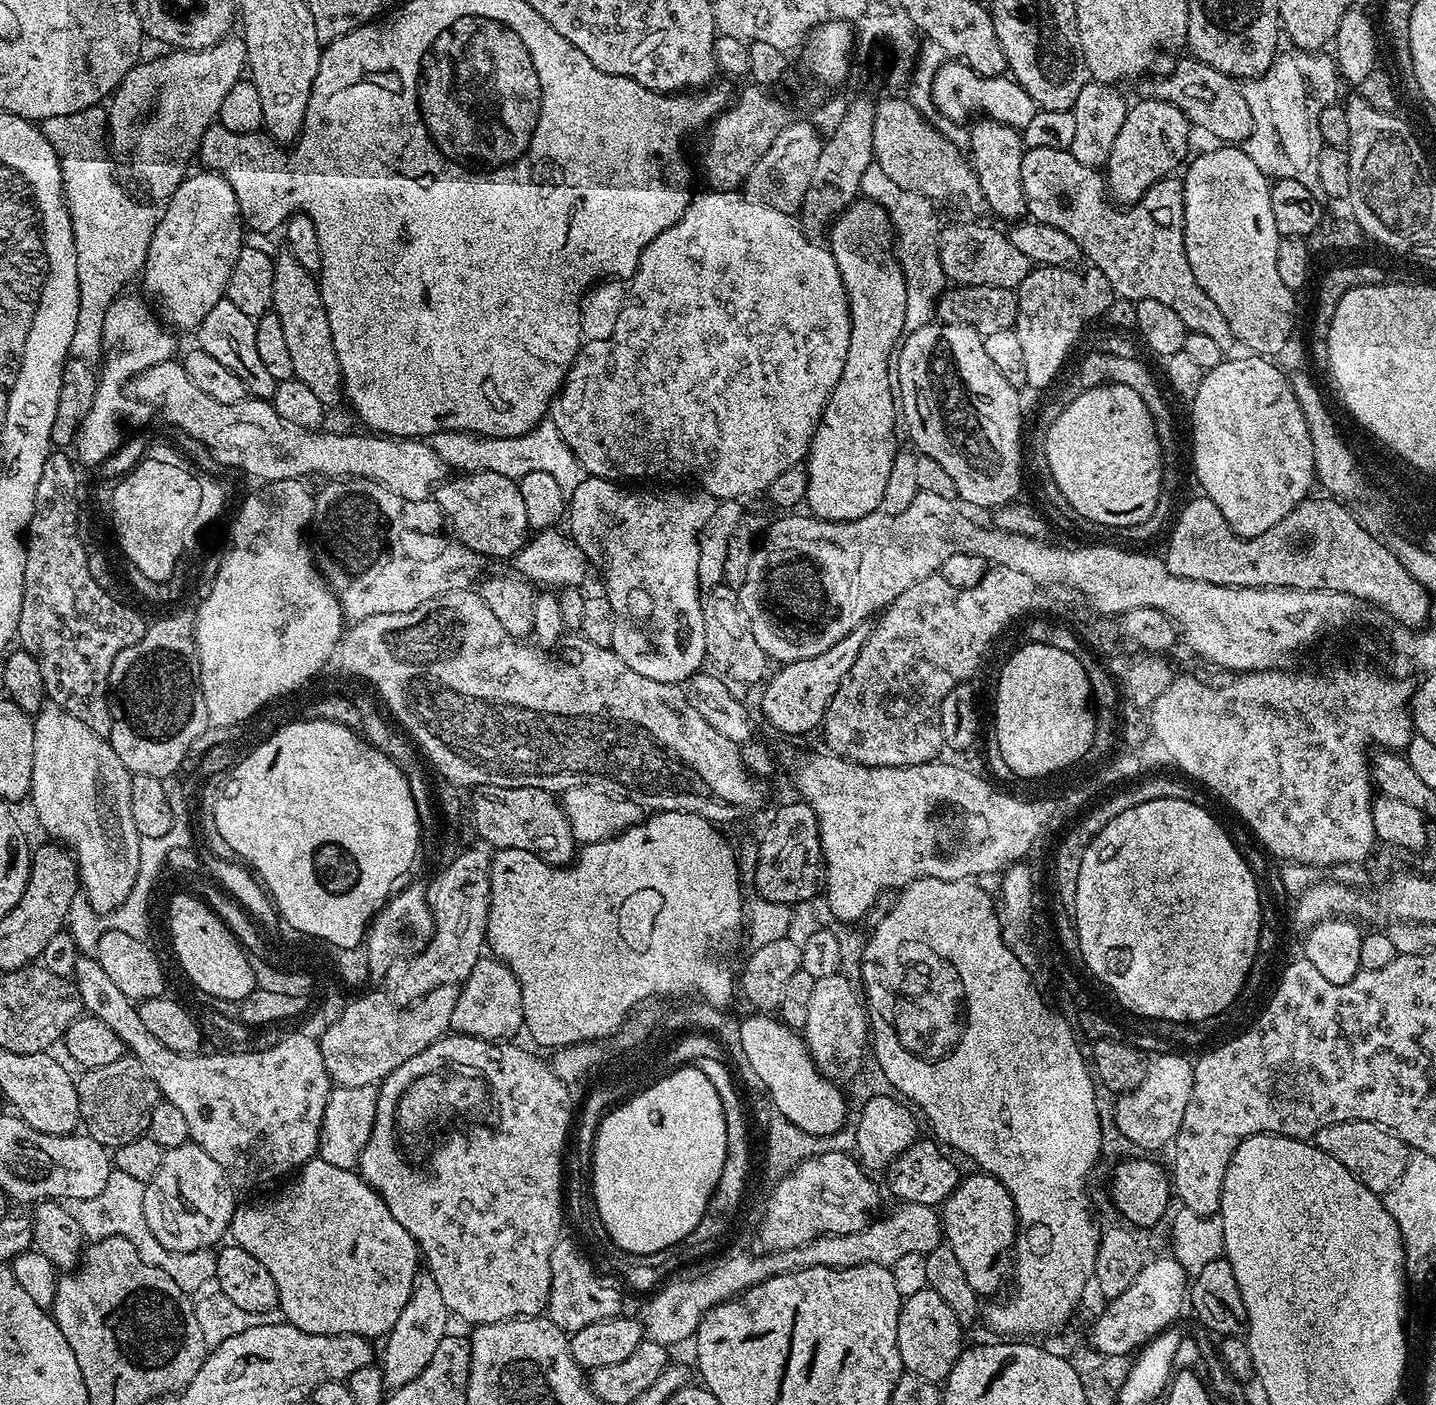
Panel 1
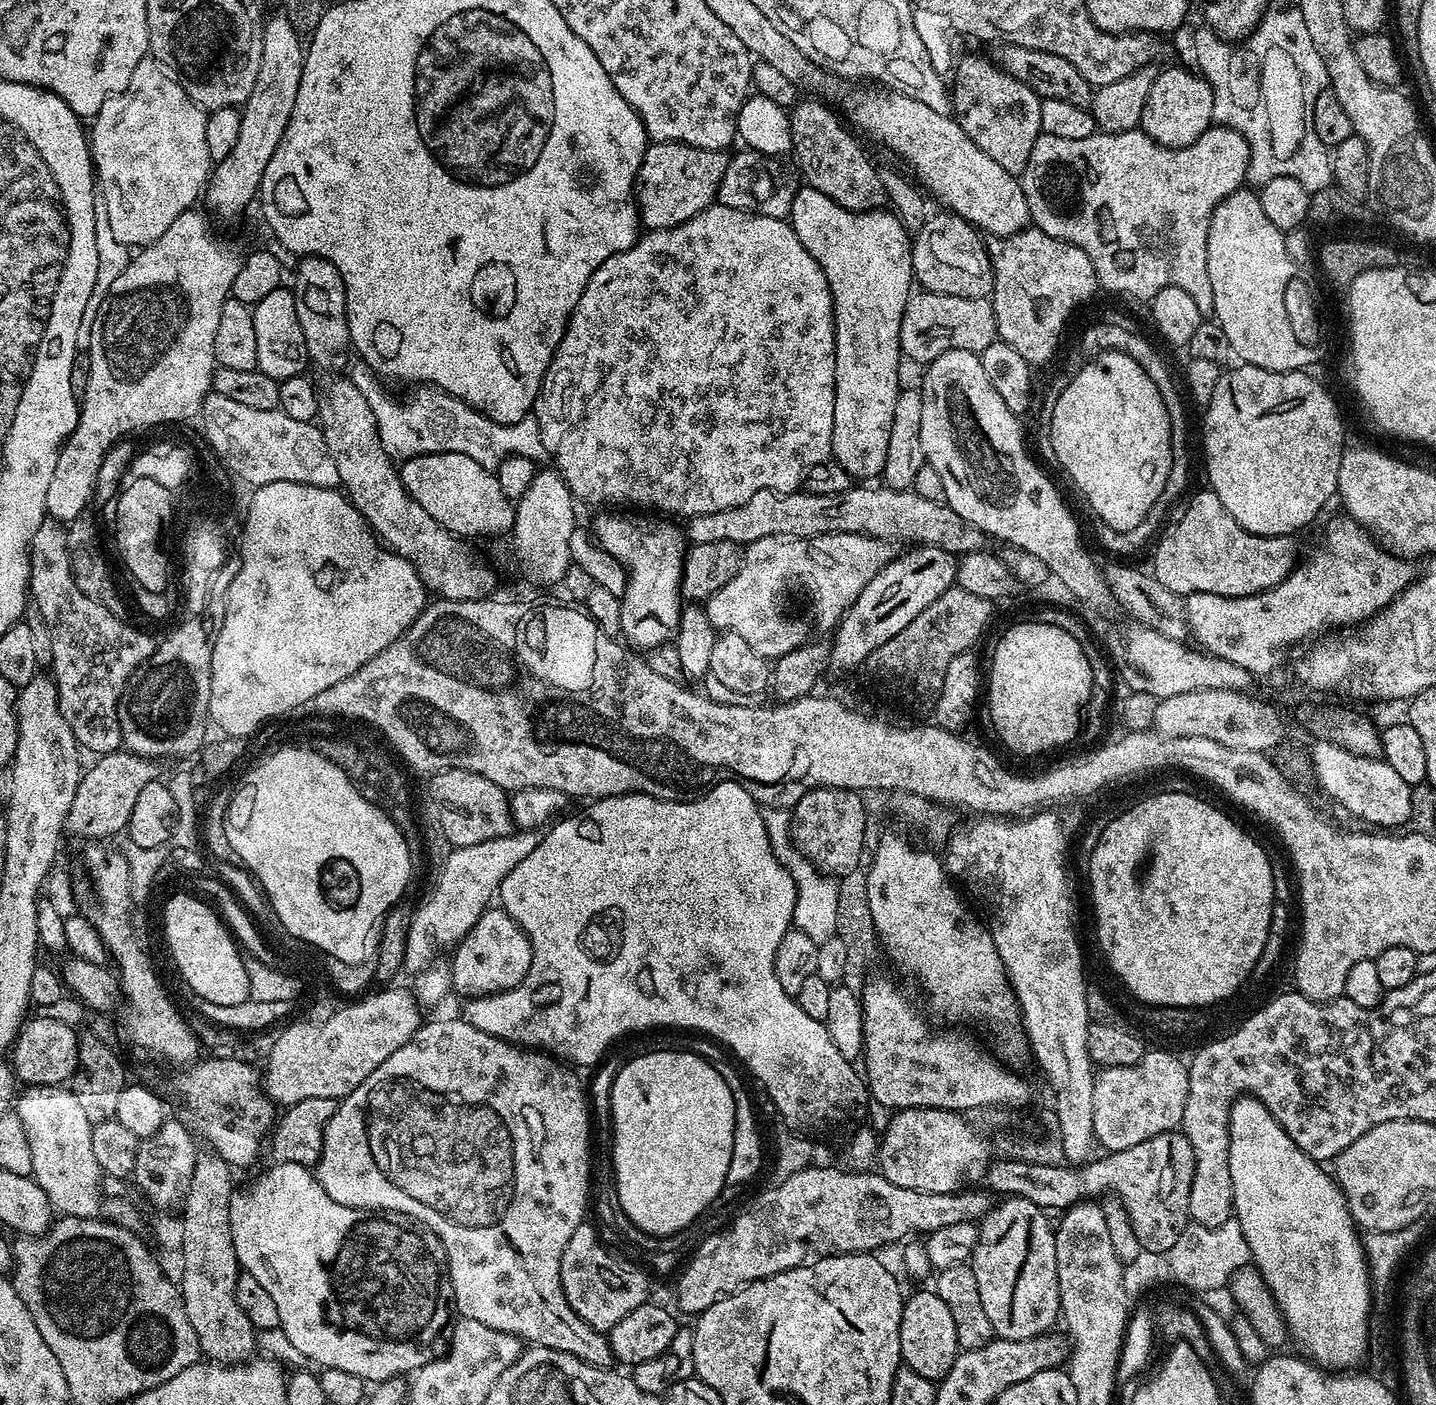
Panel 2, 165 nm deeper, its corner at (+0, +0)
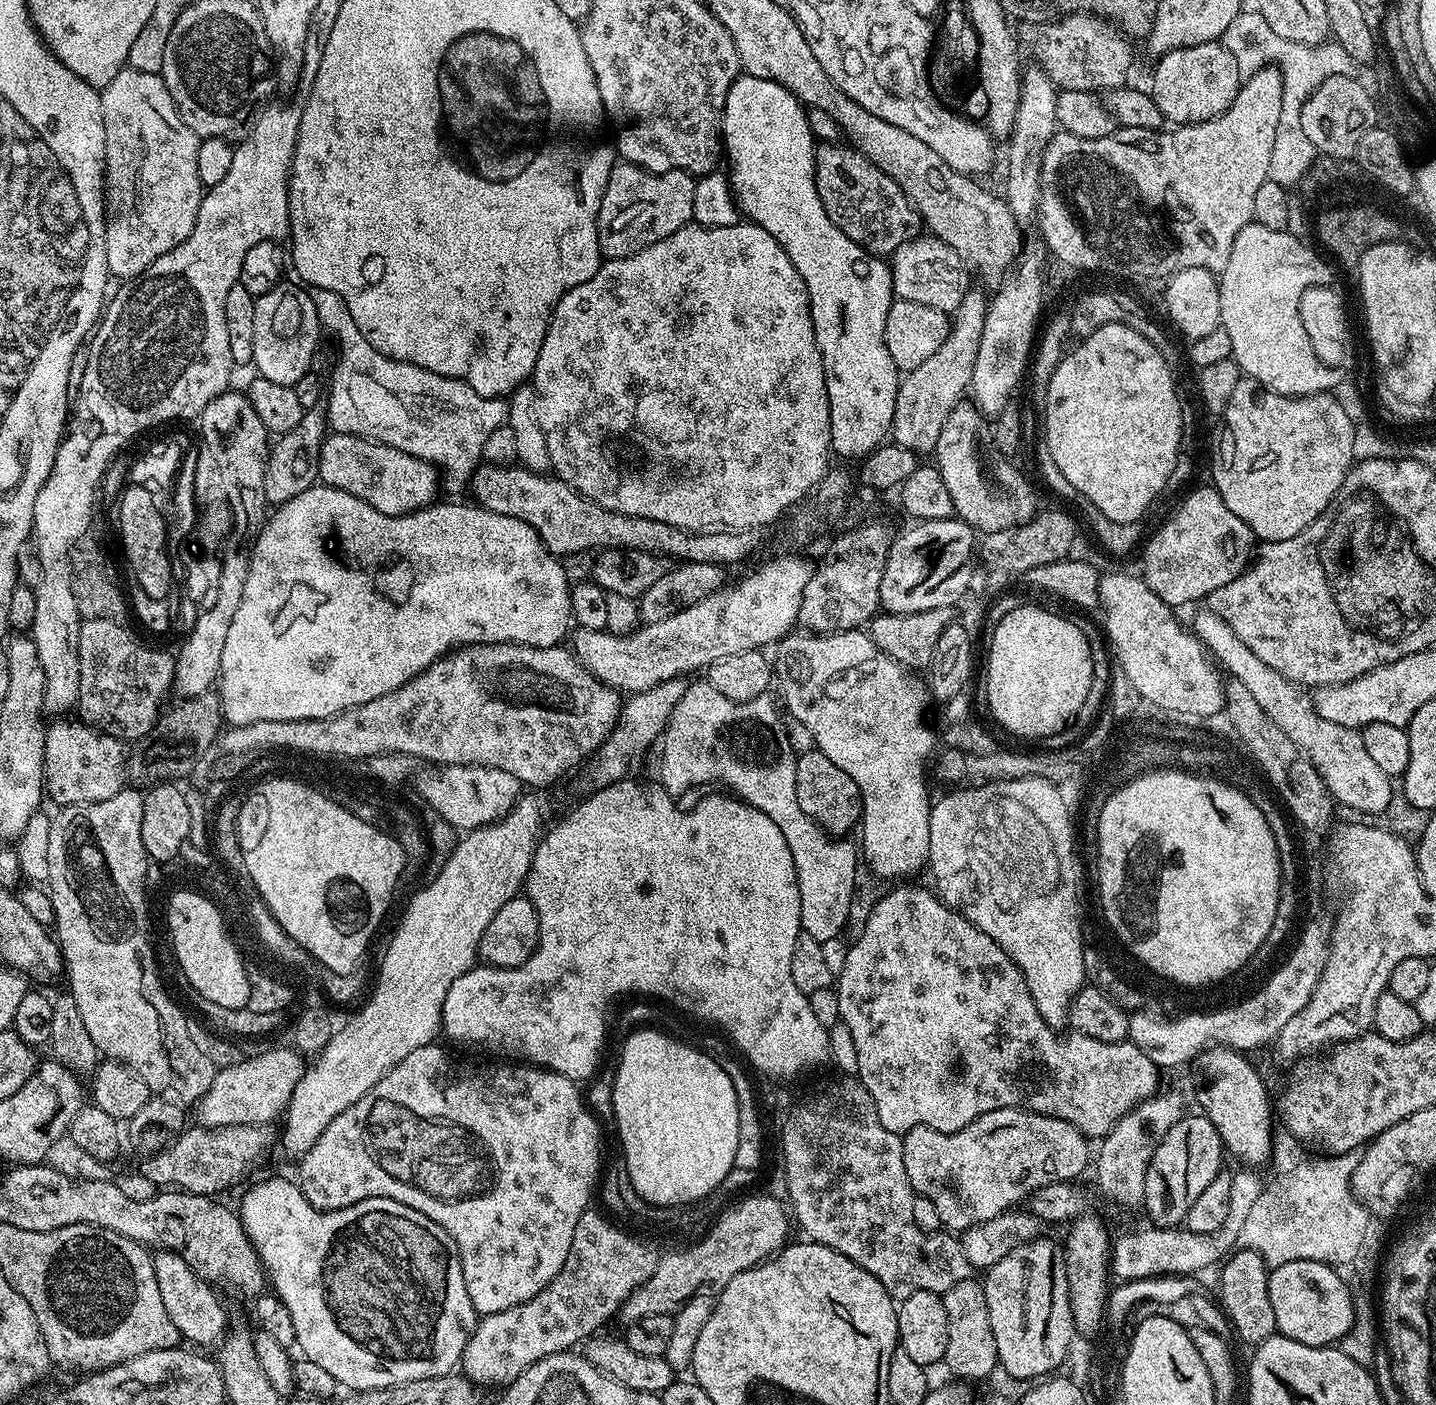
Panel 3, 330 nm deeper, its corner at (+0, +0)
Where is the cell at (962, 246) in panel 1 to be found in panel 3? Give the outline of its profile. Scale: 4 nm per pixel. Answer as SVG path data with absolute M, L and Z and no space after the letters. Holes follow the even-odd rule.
M921 234L903 244L890 257L892 290L895 299L918 302L939 312L955 313L962 298L970 291L969 269L962 257L949 244L931 234Z

